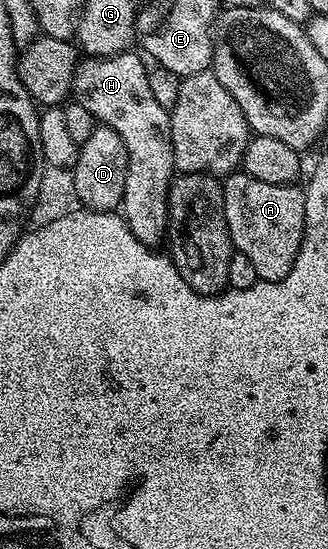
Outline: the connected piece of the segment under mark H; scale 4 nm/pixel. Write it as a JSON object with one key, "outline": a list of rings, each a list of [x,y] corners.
{"outline":[[[129,50],[113,56],[90,56],[81,59],[76,65],[76,73],[72,79],[71,95],[74,97],[75,103],[86,106],[86,110],[90,110],[90,114],[94,114],[97,122],[110,126],[110,130],[114,130],[118,133],[118,138],[122,138],[128,151],[122,215],[134,236],[138,238],[138,242],[155,249],[157,246],[163,245],[166,240],[168,191],[174,179],[176,163],[170,138],[169,109],[158,106],[148,81],[149,65],[144,65],[134,53],[135,51]]]}

